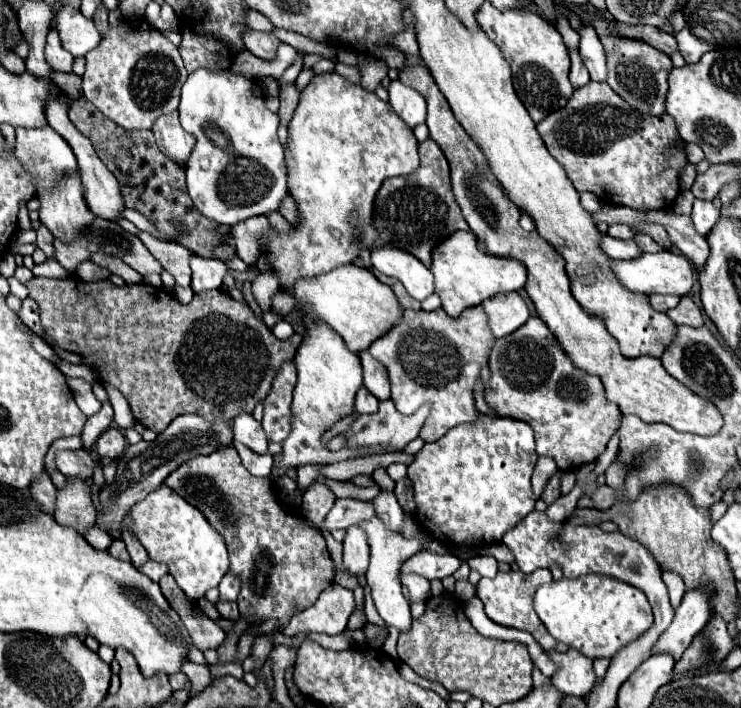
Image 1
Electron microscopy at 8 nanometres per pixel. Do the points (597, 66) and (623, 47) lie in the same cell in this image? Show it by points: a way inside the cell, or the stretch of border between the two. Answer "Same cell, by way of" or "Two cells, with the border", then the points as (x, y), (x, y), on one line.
Two cells, with the border (591, 23), (593, 25), (593, 28), (597, 31), (597, 34), (601, 39), (603, 48), (605, 49), (608, 68), (608, 76), (606, 82)

